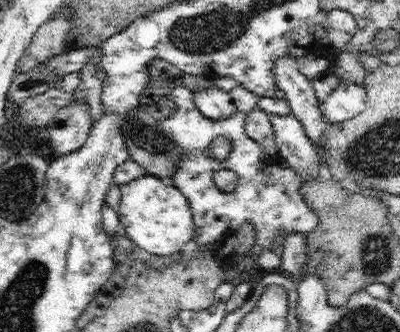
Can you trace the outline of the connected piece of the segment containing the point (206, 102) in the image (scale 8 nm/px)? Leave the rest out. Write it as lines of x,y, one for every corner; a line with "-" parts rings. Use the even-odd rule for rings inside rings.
215,84
207,89
195,91
194,102
206,118
214,120
228,118
237,111
230,93
218,88

